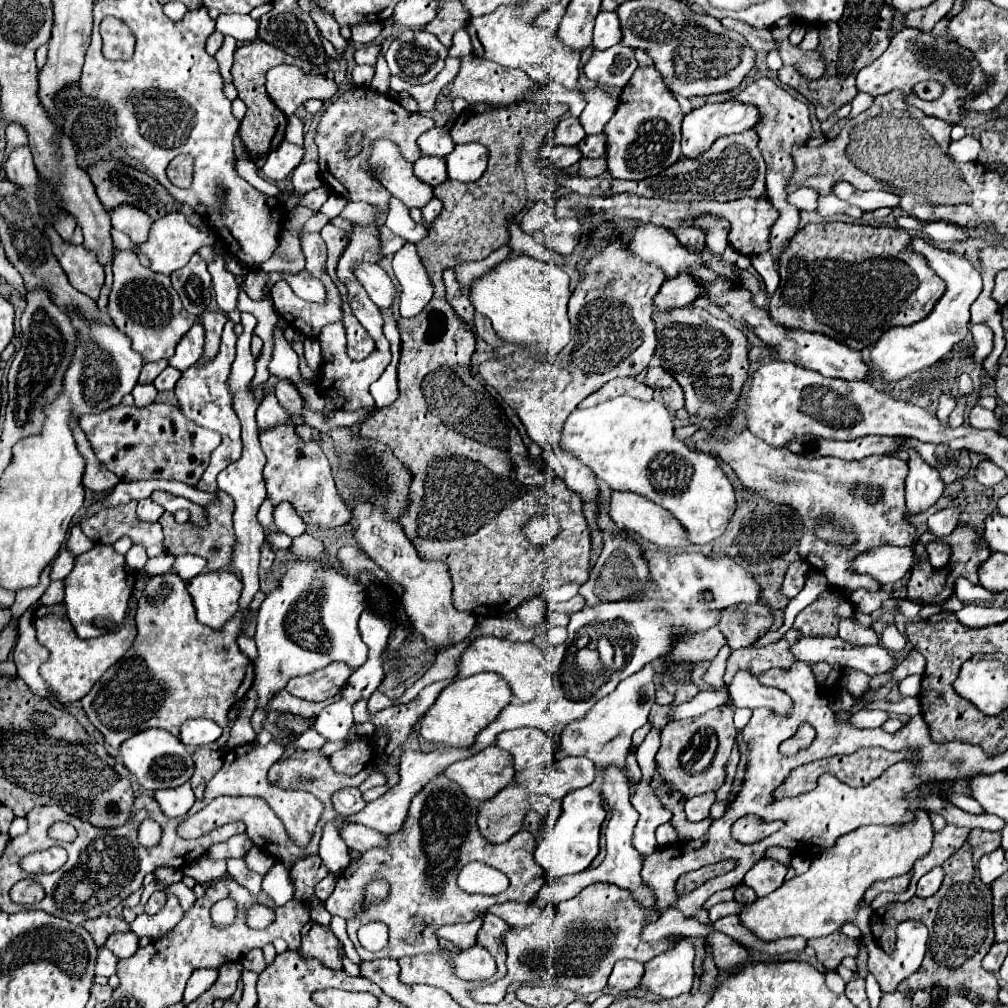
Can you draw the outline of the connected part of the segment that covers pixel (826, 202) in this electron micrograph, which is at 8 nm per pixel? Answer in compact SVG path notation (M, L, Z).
M818 193L818 209L816 213L820 217L832 217L836 213L848 213L853 218L860 218L863 211L854 205L849 203L842 203L838 197L834 197L832 193L826 195L826 193Z

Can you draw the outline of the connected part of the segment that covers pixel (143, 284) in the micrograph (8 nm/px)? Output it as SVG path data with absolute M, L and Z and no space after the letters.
M120 251L114 257L114 285L110 291L108 315L114 325L132 339L132 349L138 351L144 361L170 359L174 355L174 347L194 325L196 315L188 313L182 307L178 293L174 291L170 277L160 275L144 267L132 251Z

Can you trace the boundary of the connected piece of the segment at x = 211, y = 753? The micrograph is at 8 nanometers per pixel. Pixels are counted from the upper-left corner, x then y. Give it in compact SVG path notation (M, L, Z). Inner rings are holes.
M198 747L192 751L194 759L194 775L190 779L190 785L194 789L196 799L200 801L204 797L206 783L214 777L214 773L222 767L222 753L208 747Z

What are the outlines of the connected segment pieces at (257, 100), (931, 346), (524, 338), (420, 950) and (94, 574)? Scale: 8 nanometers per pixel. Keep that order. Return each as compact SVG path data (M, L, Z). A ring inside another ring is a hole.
M256 39L252 43L246 43L242 47L238 47L234 51L234 65L232 65L232 79L234 79L234 87L238 89L238 97L246 103L248 111L242 119L242 125L240 125L240 139L242 139L242 145L244 145L244 151L246 155L252 159L252 161L258 161L262 159L264 155L268 155L274 147L278 147L282 141L284 141L284 129L286 129L286 115L272 103L272 99L268 97L266 93L266 71L272 69L274 65L280 65L280 63L292 63L292 65L298 65L302 71L310 73L312 71L312 65L308 61L302 61L302 59L294 59L290 55L286 55L284 51Z
M914 235L910 239L910 245L916 253L924 255L926 263L940 275L940 279L946 283L946 291L940 297L940 301L934 305L932 313L924 317L924 321L918 321L916 325L908 327L890 327L882 333L882 337L872 345L870 349L870 365L878 369L884 383L894 385L900 379L918 373L926 367L932 367L938 363L956 343L960 343L968 333L968 321L970 321L970 305L978 299L982 293L982 277L980 269L964 255L936 249L920 235Z
M508 255L504 261L494 265L482 277L474 279L470 301L474 311L488 317L492 321L494 331L508 343L518 343L524 347L532 347L536 353L546 353L546 349L554 347L554 355L570 341L570 321L566 315L566 305L570 299L570 277L564 269L534 259L530 255Z
M438 775L412 799L402 829L390 837L390 847L370 849L356 865L348 867L340 875L336 889L326 899L324 907L330 915L340 915L348 921L348 937L356 945L362 961L380 957L400 959L406 955L442 955L448 959L448 951L438 943L436 931L440 927L452 923L470 923L496 903L532 903L536 899L536 893L540 893L540 889L546 885L544 869L540 869L540 865L536 865L532 859L536 837L530 831L520 831L510 841L492 845L480 835L476 817L478 809L462 793L460 785L452 783L444 775ZM472 861L486 863L500 869L504 875L510 875L510 887L500 895L470 895L460 891L456 877L460 869ZM380 877L390 883L388 899L380 905L366 905L360 893L364 893L364 885L370 879ZM356 905L364 905L360 915L356 915ZM372 921L388 925L390 931L388 945L376 953L366 951L356 935L362 925Z
M96 545L92 551L78 555L76 567L64 579L66 583L64 605L76 635L80 639L90 639L120 629L126 619L126 609L132 597L134 581L136 571L126 565L124 555L116 553L112 545Z

